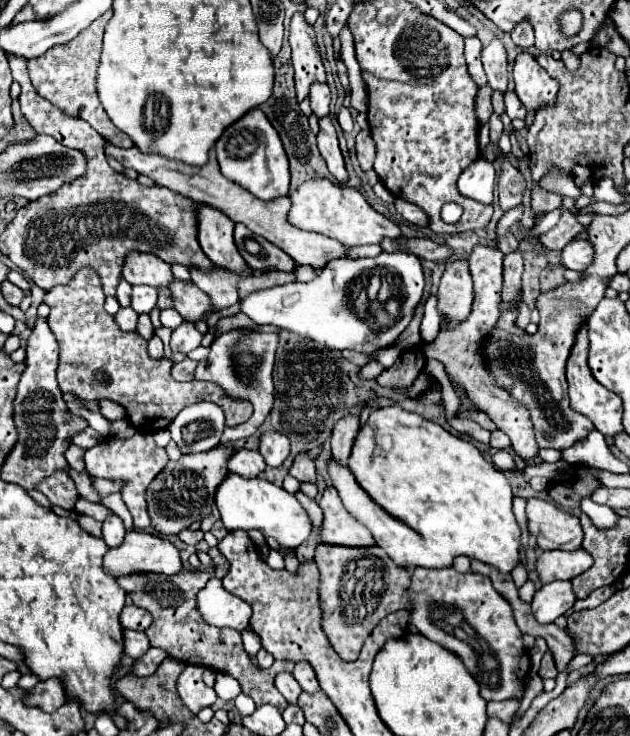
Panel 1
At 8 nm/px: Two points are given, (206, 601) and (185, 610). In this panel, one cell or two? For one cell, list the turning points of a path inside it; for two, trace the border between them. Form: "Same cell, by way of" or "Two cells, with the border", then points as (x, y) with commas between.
Two cells, with the border (211, 575), (207, 585), (196, 595), (197, 610), (201, 613), (204, 621), (210, 625), (234, 628), (241, 633)

